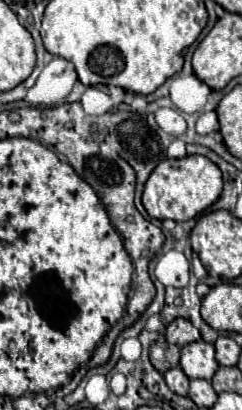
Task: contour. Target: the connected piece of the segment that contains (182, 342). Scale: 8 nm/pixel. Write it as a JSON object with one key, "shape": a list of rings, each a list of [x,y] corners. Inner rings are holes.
{"shape":[[[177,318],[175,322],[171,322],[165,328],[165,338],[167,338],[167,342],[181,348],[181,346],[187,346],[191,342],[199,342],[201,334],[195,326],[191,326],[191,322],[187,322],[185,318]]]}

